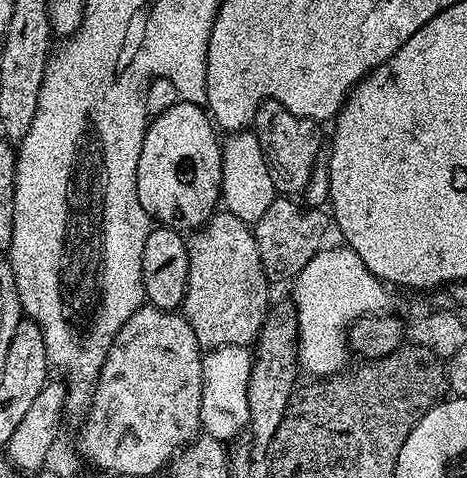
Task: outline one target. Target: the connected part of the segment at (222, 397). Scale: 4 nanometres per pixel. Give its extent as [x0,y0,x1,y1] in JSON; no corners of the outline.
[201,346,252,442]

